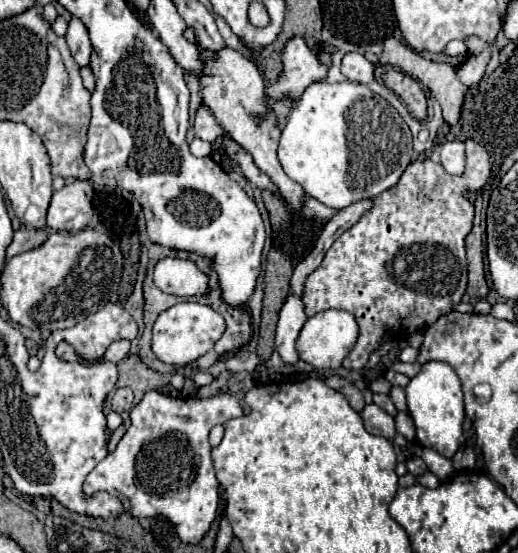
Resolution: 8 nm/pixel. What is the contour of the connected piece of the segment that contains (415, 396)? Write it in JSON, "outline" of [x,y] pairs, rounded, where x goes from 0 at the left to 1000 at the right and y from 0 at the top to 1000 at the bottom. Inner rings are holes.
{"outline":[[[830,653],[815,660],[815,671],[784,700],[788,743],[803,769],[803,797],[815,808],[838,812],[857,826],[876,826],[892,805],[892,765],[896,765],[896,725],[888,685],[869,660],[853,653]]]}

